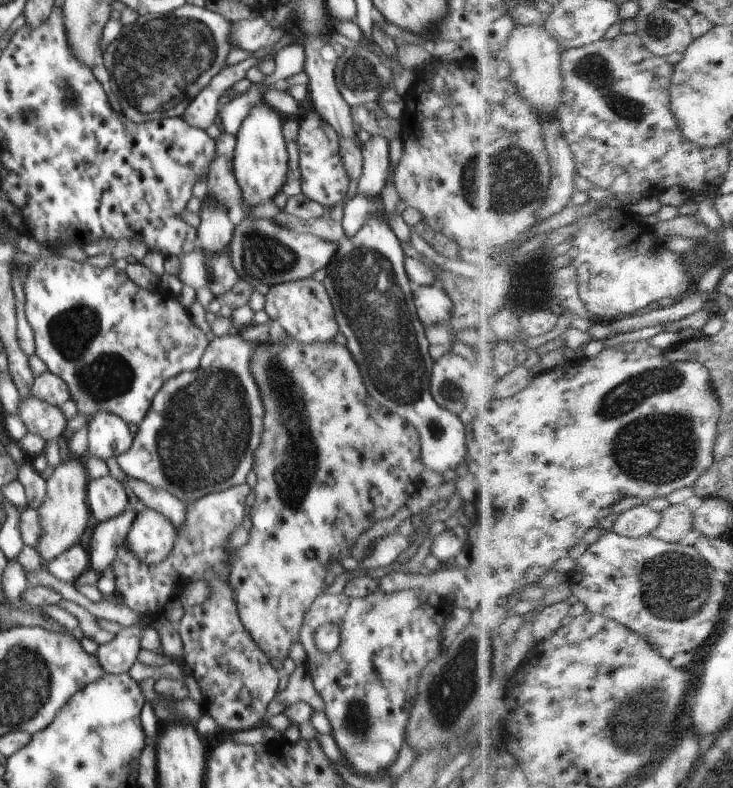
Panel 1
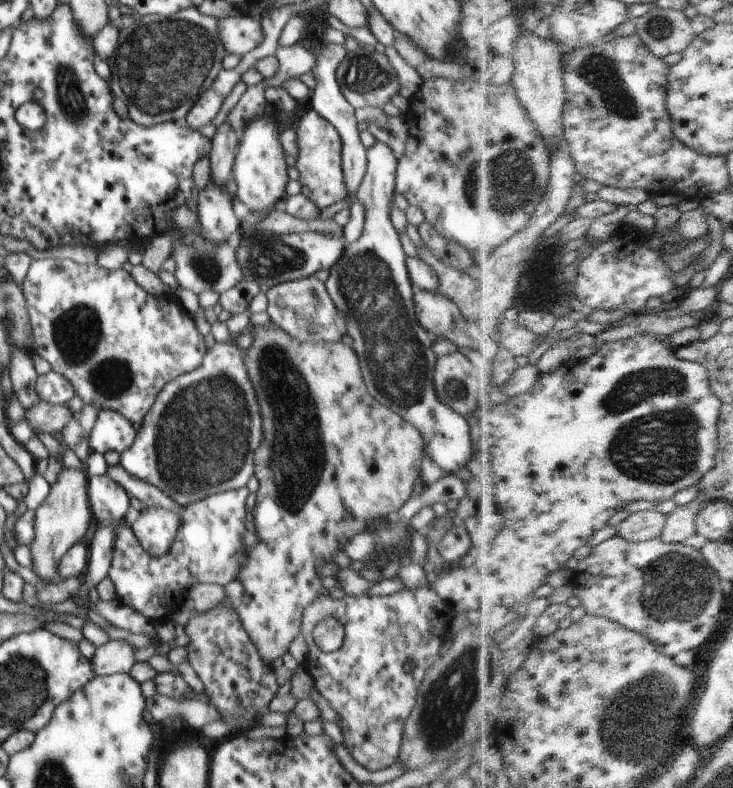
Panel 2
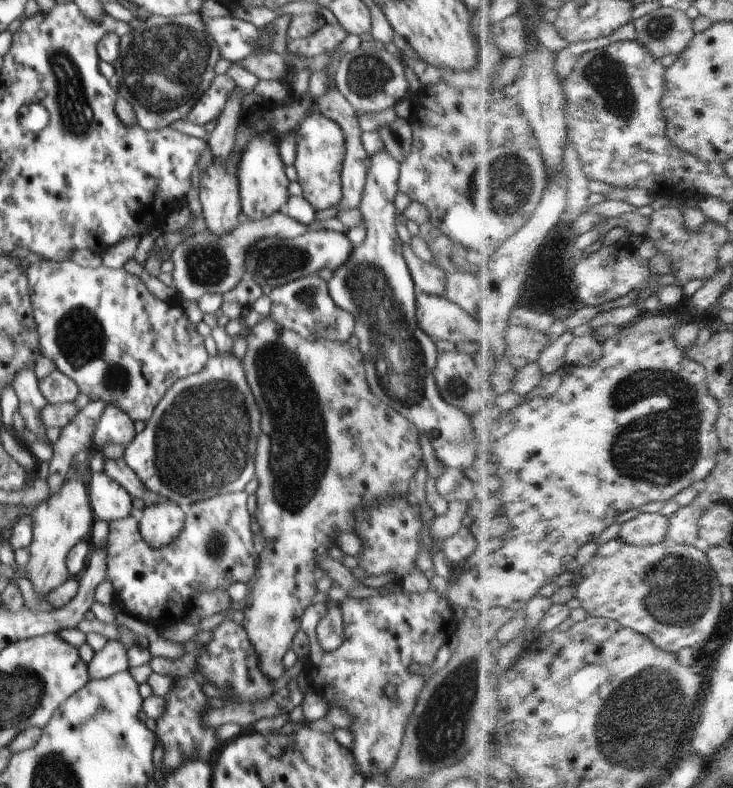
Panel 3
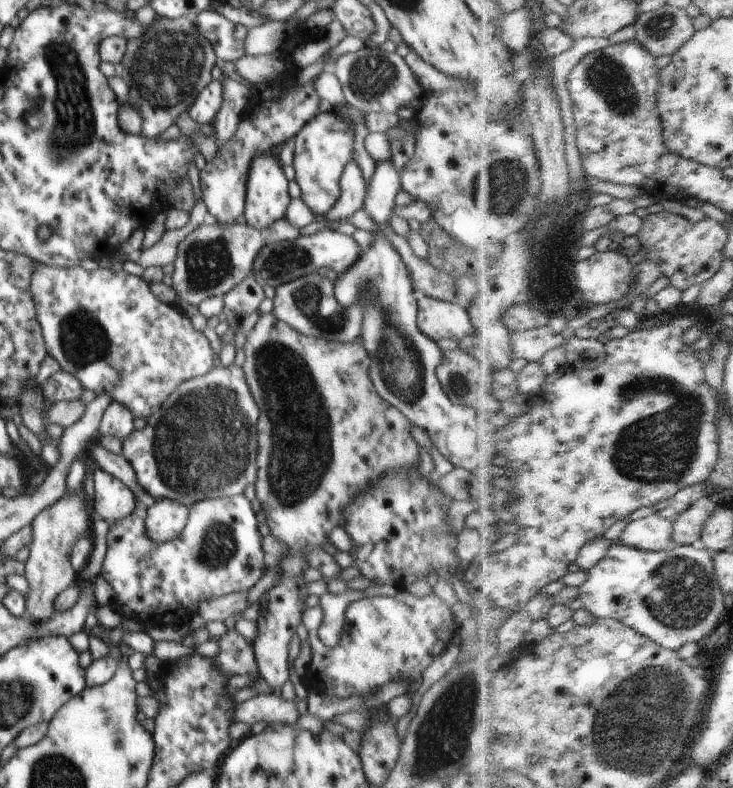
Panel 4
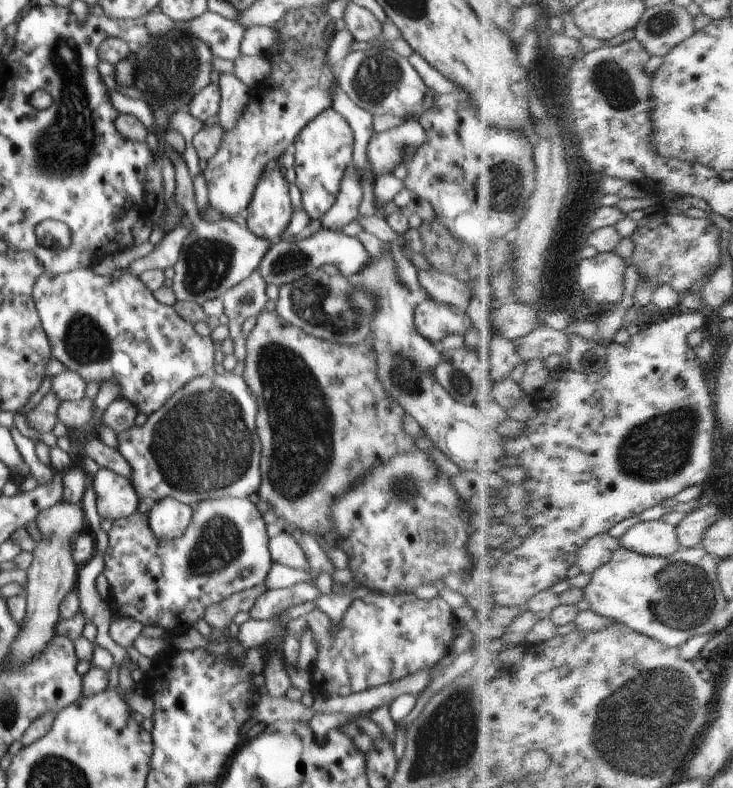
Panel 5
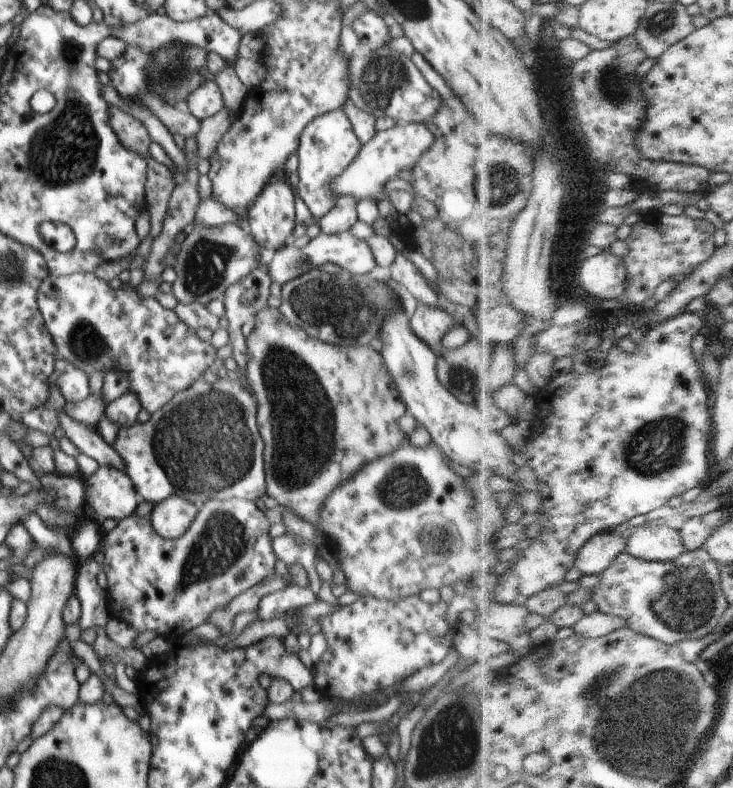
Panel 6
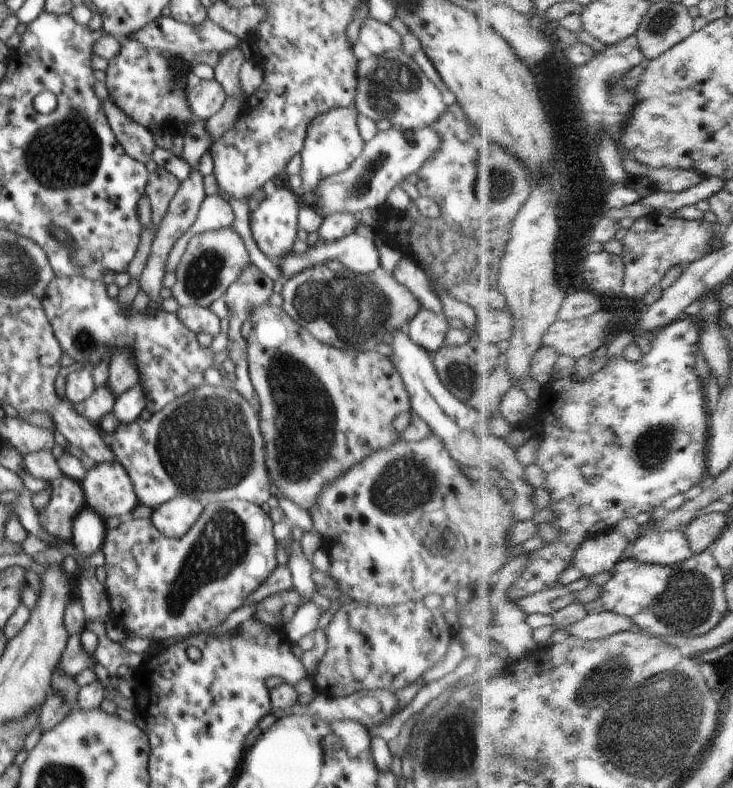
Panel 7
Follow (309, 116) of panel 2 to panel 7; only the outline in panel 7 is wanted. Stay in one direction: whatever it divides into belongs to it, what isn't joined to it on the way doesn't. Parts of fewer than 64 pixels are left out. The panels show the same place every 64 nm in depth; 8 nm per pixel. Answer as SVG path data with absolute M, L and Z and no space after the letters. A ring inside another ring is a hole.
M336 108L319 115L306 130L306 137L300 156L302 157L301 203L308 206L315 204L317 187L322 180L343 172L353 164L362 153L364 142L356 125L356 108Z

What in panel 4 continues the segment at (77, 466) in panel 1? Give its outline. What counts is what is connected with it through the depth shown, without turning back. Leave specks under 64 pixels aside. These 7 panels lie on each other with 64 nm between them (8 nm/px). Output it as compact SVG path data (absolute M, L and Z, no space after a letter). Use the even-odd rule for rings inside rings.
M84 492L80 494L65 494L58 502L44 508L42 512L38 513L38 516L32 520L32 542L30 545L30 553L27 561L24 563L21 572L25 575L28 580L29 591L26 594L25 606L26 614L30 617L30 620L50 620L58 607L54 603L56 597L66 590L70 584L78 582L78 573L72 568L70 562L70 555L72 547L76 544L78 538L90 533L90 526L92 521L88 516L87 501L85 500Z

